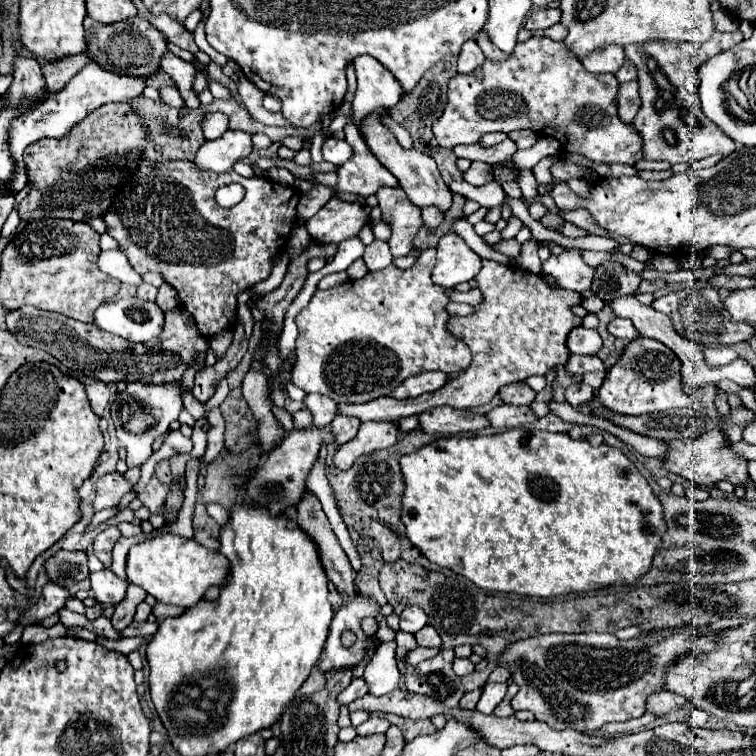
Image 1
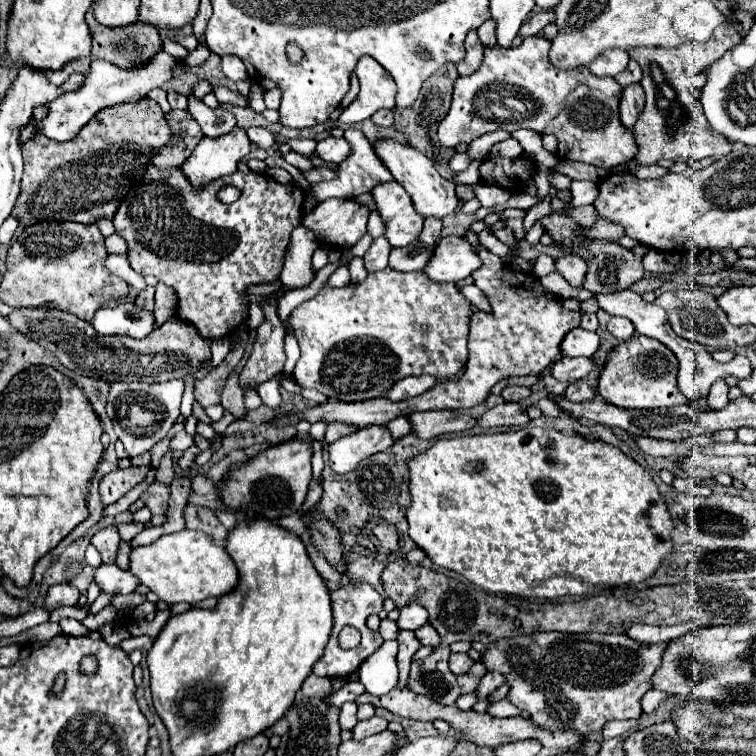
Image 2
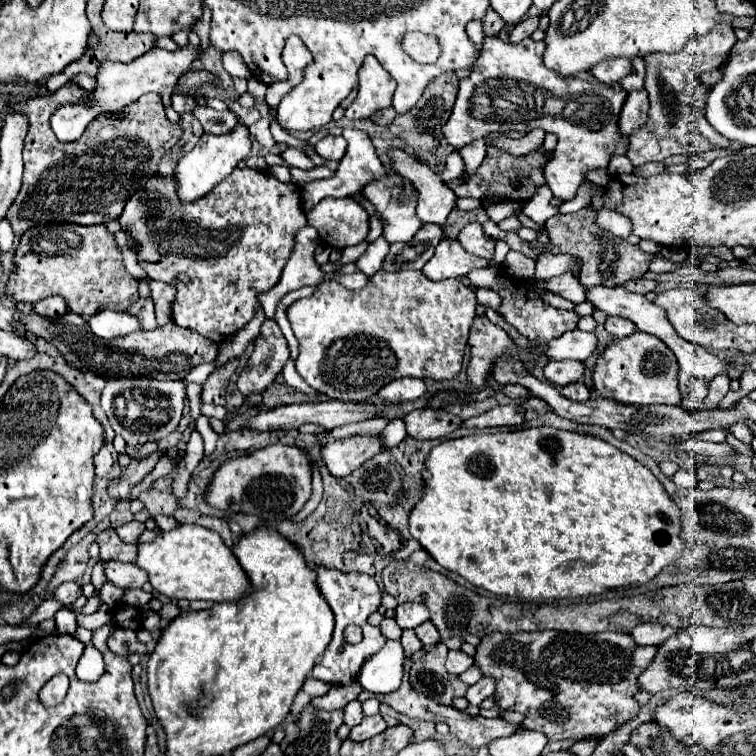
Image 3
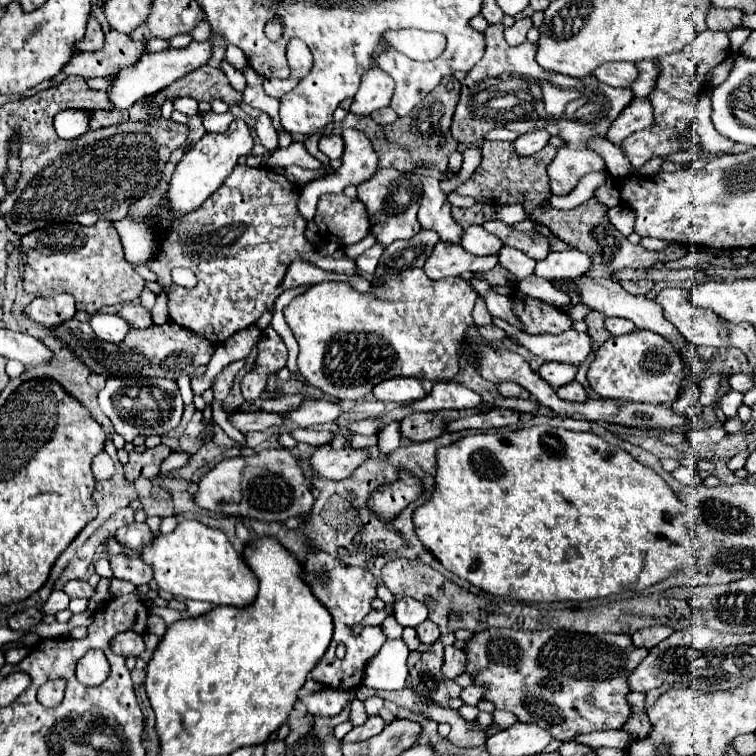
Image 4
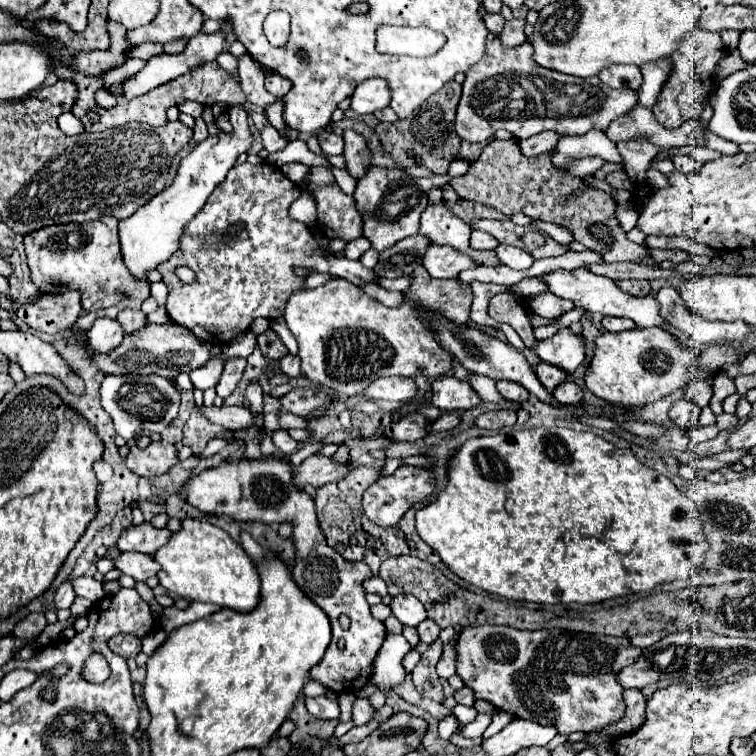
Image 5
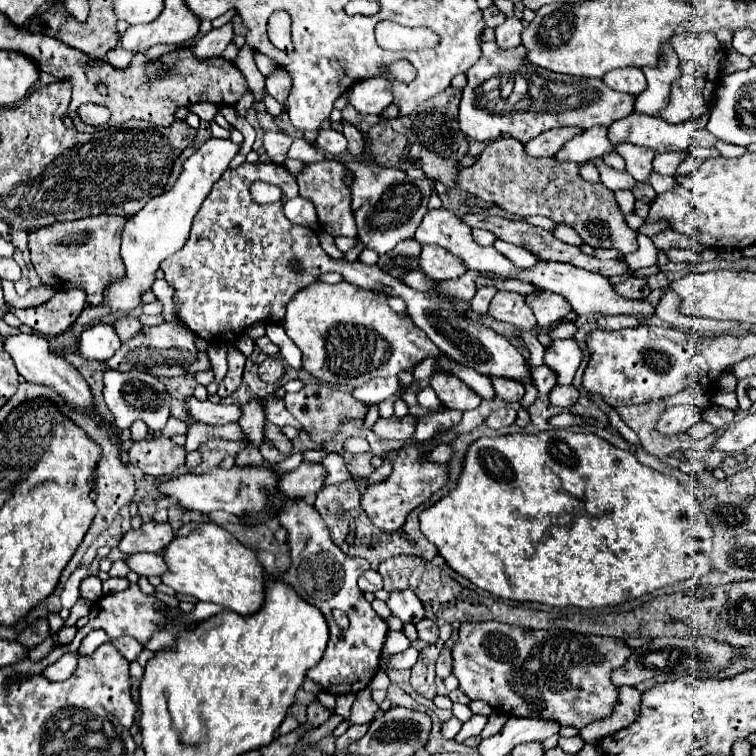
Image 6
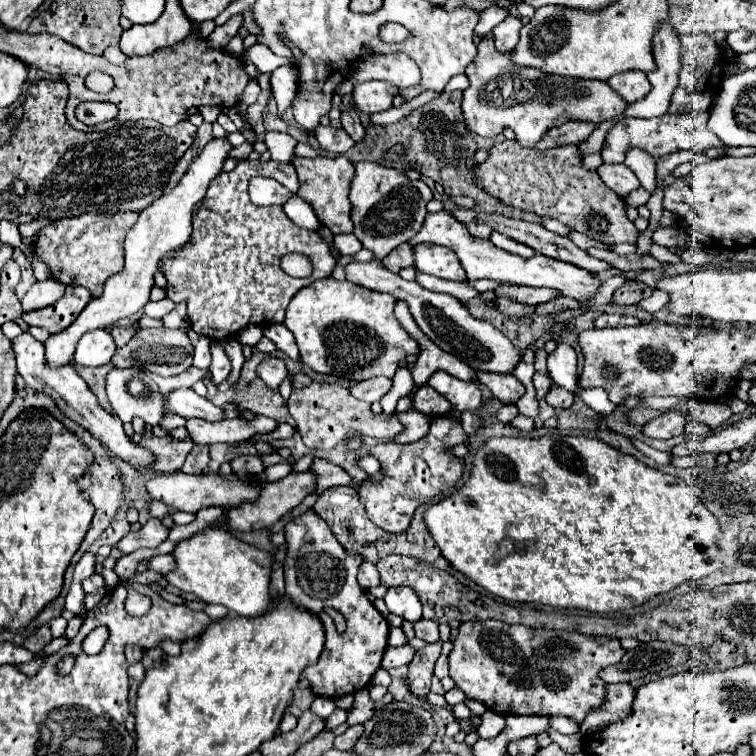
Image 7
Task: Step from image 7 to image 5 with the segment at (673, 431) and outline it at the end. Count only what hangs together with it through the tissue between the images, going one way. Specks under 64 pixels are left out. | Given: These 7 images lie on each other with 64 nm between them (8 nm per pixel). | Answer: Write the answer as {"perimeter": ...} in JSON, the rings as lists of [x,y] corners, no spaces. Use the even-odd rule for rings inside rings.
{"perimeter":[[[680,398],[676,400],[676,404],[670,408],[668,412],[670,420],[674,422],[674,425],[681,429],[689,429],[698,424],[698,418],[700,418],[700,408],[688,400],[688,398]]]}

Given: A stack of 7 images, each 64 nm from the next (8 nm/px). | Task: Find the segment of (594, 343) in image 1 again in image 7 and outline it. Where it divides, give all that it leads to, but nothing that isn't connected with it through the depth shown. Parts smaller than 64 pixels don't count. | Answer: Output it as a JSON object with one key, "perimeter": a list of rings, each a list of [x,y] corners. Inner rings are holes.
{"perimeter":[[[560,342],[552,354],[548,354],[548,372],[554,384],[576,392],[576,364],[578,354],[570,344]]]}

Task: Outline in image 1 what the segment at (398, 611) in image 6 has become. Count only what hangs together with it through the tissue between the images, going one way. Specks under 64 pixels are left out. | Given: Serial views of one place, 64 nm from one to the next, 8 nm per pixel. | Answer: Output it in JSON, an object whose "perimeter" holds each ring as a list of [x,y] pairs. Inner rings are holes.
{"perimeter":[[[412,606],[412,608],[406,608],[402,614],[400,614],[400,630],[402,632],[410,632],[410,634],[416,634],[418,630],[422,630],[428,622],[428,616],[424,614],[424,610]]]}

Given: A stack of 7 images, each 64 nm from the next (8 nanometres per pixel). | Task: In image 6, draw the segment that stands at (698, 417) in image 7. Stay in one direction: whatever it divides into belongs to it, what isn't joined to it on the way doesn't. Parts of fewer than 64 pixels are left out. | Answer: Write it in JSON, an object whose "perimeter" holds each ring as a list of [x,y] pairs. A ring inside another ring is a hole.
{"perimeter":[[[708,406],[708,408],[700,410],[700,412],[702,412],[702,418],[706,422],[710,422],[716,430],[728,426],[734,420],[734,412],[732,410],[726,410],[726,408],[712,408],[712,406]]]}

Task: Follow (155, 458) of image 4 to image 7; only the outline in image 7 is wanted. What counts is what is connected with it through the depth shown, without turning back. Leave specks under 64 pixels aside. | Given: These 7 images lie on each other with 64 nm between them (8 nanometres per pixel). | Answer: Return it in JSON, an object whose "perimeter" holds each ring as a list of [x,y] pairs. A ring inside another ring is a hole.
{"perimeter":[[[164,436],[164,438],[142,438],[140,440],[140,448],[148,448],[154,454],[154,462],[152,462],[152,470],[158,474],[172,474],[178,472],[188,456],[188,452],[192,450],[192,442],[190,438],[186,440],[174,440],[172,436]]]}

